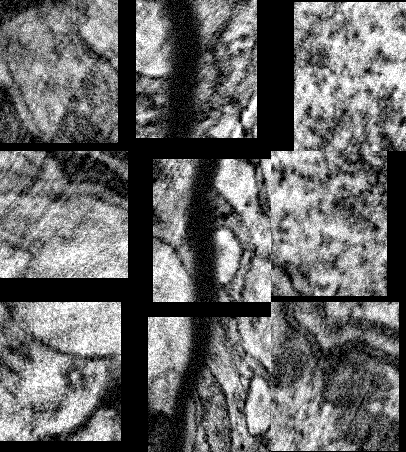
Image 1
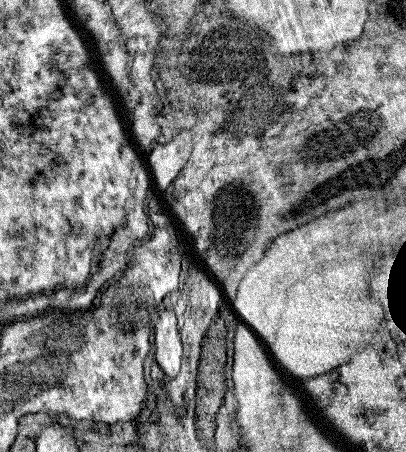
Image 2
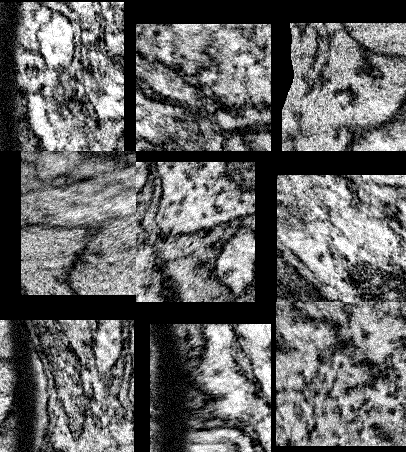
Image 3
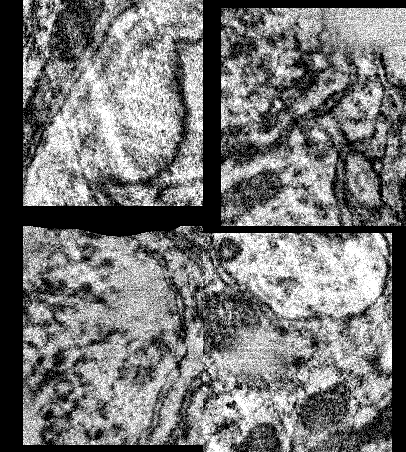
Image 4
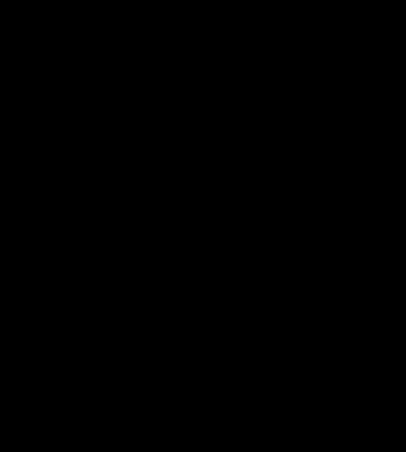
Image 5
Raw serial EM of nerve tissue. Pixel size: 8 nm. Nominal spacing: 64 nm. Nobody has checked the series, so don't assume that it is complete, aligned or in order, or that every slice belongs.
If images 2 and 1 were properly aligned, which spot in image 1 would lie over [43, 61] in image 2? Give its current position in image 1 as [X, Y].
[398, 105]

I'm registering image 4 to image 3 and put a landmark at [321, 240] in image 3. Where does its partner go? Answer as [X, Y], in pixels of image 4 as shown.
[370, 372]

